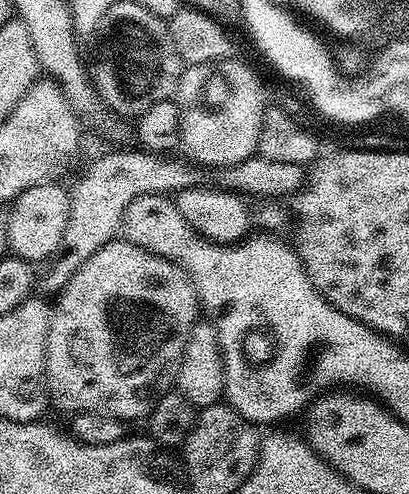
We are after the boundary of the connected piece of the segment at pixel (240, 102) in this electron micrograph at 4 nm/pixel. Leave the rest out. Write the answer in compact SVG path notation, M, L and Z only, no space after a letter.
M237 57L221 59L218 63L189 64L178 79L176 102L180 109L180 151L187 160L221 169L255 158L268 102L261 77L248 64L241 63Z

